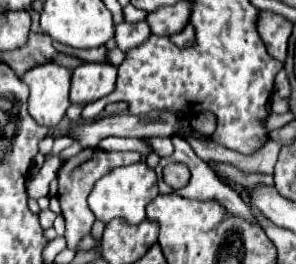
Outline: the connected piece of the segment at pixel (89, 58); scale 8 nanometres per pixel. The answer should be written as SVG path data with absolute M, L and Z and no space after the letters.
M53 41L54 47L65 54L75 56L80 58L84 62L108 62L107 61L107 48L101 46L99 48L94 48L90 50L83 49L74 49L69 46L60 44L56 41Z

